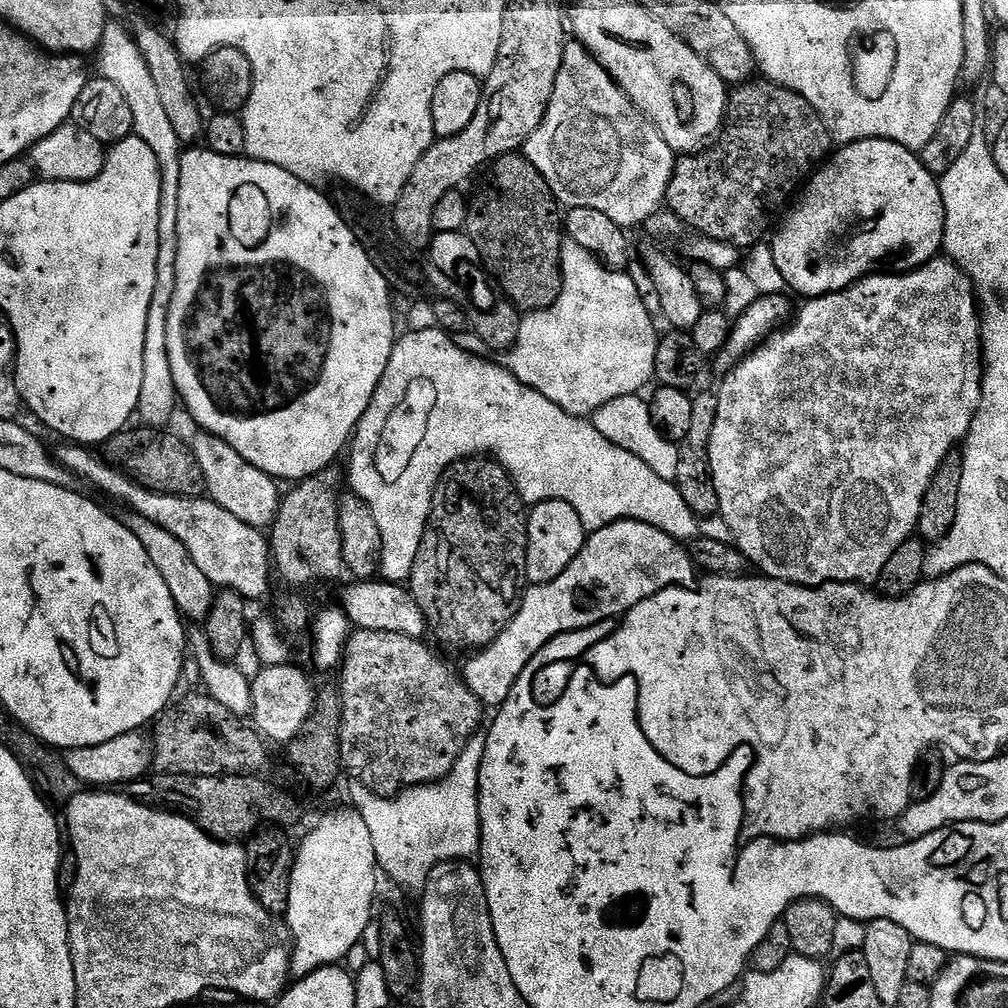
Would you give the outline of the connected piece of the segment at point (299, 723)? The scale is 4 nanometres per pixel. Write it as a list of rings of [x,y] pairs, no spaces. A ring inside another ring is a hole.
[[[290,662],[270,664],[261,667],[257,676],[251,677],[252,682],[252,714],[251,723],[265,741],[273,745],[287,746],[301,735],[306,722],[316,711],[317,689],[312,689],[306,673],[294,668]]]

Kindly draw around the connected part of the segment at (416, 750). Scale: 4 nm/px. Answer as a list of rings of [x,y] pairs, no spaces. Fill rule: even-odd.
[[[365,628],[353,631],[348,638],[348,644],[344,647],[344,659],[338,669],[340,681],[338,687],[342,698],[342,726],[340,727],[340,753],[344,763],[344,772],[352,775],[351,779],[355,783],[368,788],[376,796],[395,797],[406,788],[417,788],[420,784],[435,784],[458,762],[462,750],[466,750],[466,742],[474,738],[481,731],[480,712],[482,705],[480,699],[464,685],[463,679],[452,672],[427,648],[424,640],[406,638],[406,634],[386,634],[385,632],[375,632]]]

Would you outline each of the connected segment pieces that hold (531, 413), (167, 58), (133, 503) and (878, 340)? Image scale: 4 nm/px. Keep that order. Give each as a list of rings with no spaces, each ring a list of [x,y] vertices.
[[[437,327],[430,330],[418,330],[417,332],[408,330],[405,333],[405,336],[403,333],[392,345],[390,362],[374,390],[374,398],[370,398],[370,406],[366,410],[366,414],[362,414],[362,418],[356,423],[356,431],[352,433],[350,451],[347,453],[347,456],[349,455],[348,476],[346,472],[347,483],[348,480],[352,483],[351,491],[367,502],[374,514],[374,522],[378,522],[378,534],[380,535],[380,567],[378,572],[383,579],[389,582],[404,582],[411,577],[412,567],[418,558],[420,543],[428,525],[428,515],[432,513],[432,499],[436,493],[436,486],[444,477],[444,472],[448,469],[449,464],[459,460],[467,460],[469,456],[487,454],[496,459],[508,472],[508,476],[516,488],[516,493],[521,498],[527,497],[529,472],[532,475],[531,503],[537,505],[541,504],[543,500],[570,502],[570,506],[574,506],[574,510],[580,512],[585,533],[594,533],[600,528],[605,528],[607,524],[613,524],[619,520],[637,520],[638,522],[646,522],[681,542],[691,542],[701,535],[701,521],[696,513],[690,510],[690,506],[686,506],[686,498],[682,498],[682,494],[677,490],[675,483],[666,478],[658,478],[658,474],[654,474],[654,470],[650,470],[650,466],[646,466],[646,462],[642,462],[642,458],[634,458],[634,454],[630,454],[630,450],[622,450],[622,446],[614,446],[614,442],[604,440],[602,434],[596,432],[596,428],[591,422],[582,422],[579,416],[567,415],[562,410],[562,406],[554,406],[554,402],[550,402],[550,398],[538,394],[538,390],[533,388],[527,389],[528,400],[508,400],[508,388],[516,390],[521,387],[518,378],[514,378],[514,374],[508,371],[503,363],[495,364],[492,360],[484,360],[483,355],[475,356],[462,350],[456,345],[455,339],[449,333],[441,332]]]
[[[136,18],[136,21],[130,24],[132,39],[135,40],[142,58],[146,62],[148,73],[154,82],[154,90],[158,90],[158,99],[162,102],[162,110],[166,110],[166,115],[170,118],[170,123],[174,126],[181,145],[192,146],[203,137],[206,116],[205,113],[200,113],[200,108],[196,105],[195,98],[192,97],[192,88],[188,85],[187,74],[184,73],[186,64],[181,60],[175,43],[169,37],[167,40],[156,28],[159,27],[153,21],[143,18]]]
[[[68,442],[54,452],[54,459],[57,464],[72,475],[77,481],[85,480],[88,484],[93,484],[100,492],[121,500],[126,507],[135,515],[146,518],[150,522],[154,522],[158,526],[162,526],[162,530],[166,530],[178,538],[178,542],[182,542],[182,546],[186,548],[190,558],[194,560],[194,566],[198,566],[198,570],[202,570],[202,574],[206,574],[206,578],[210,578],[210,582],[217,589],[236,592],[239,596],[244,597],[245,601],[260,600],[268,592],[272,580],[274,584],[274,561],[272,559],[272,550],[270,540],[261,529],[250,526],[246,522],[242,522],[242,518],[234,518],[234,514],[230,514],[230,510],[222,510],[222,506],[218,506],[210,498],[201,498],[199,496],[171,496],[170,494],[158,494],[152,492],[148,488],[144,488],[136,483],[126,472],[121,472],[119,468],[108,463],[107,459],[95,456],[93,449],[88,446],[81,446],[75,442]]]
[[[937,258],[926,262],[922,267],[911,272],[902,272],[899,274],[873,274],[864,277],[863,280],[857,280],[848,288],[843,288],[841,292],[831,292],[825,296],[817,296],[809,299],[800,308],[800,313],[796,316],[796,321],[789,326],[785,332],[777,331],[775,334],[769,335],[768,339],[762,344],[756,345],[743,360],[737,360],[734,367],[727,373],[728,376],[721,382],[718,387],[718,414],[714,418],[714,430],[710,434],[710,470],[712,471],[712,481],[714,482],[714,490],[718,490],[718,502],[720,503],[719,519],[724,519],[726,527],[732,531],[731,539],[734,541],[741,554],[746,557],[749,565],[756,564],[761,573],[770,580],[785,580],[791,584],[801,584],[803,588],[820,588],[823,584],[828,583],[848,583],[861,584],[863,586],[871,585],[876,582],[879,575],[882,574],[882,568],[889,561],[890,556],[894,555],[903,543],[913,539],[916,532],[916,523],[918,522],[918,514],[922,510],[922,502],[926,490],[930,486],[930,482],[934,478],[934,474],[938,470],[938,466],[942,463],[948,453],[953,451],[967,437],[970,426],[976,417],[976,411],[980,405],[982,398],[982,386],[980,383],[984,381],[984,370],[982,367],[982,341],[980,338],[980,330],[982,327],[981,317],[978,315],[978,300],[972,297],[974,293],[974,285],[972,280],[962,269],[954,263],[953,260],[947,258]]]

